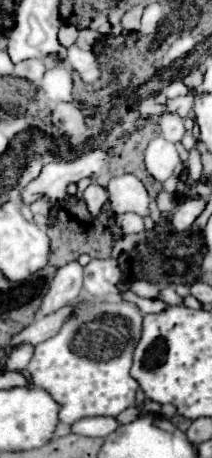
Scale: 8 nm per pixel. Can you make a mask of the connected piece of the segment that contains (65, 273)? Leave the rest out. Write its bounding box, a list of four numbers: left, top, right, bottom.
[40,261,82,315]

